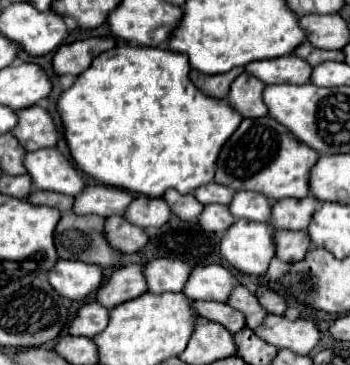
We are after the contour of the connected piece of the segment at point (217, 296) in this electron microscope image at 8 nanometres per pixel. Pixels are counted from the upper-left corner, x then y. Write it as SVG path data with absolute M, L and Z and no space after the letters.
M206 265L206 267L192 269L190 279L186 281L184 293L194 301L202 299L202 301L226 303L236 285L238 285L238 279L228 267Z

